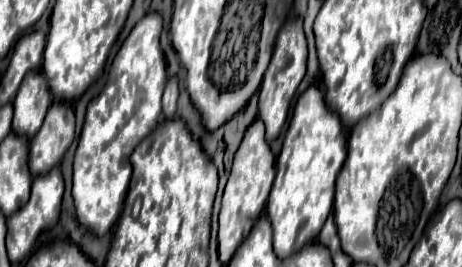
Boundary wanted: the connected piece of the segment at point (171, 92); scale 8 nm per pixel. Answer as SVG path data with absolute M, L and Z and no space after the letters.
M174 75L166 81L164 95L162 95L162 113L166 119L176 115L176 99L178 99L178 79Z

